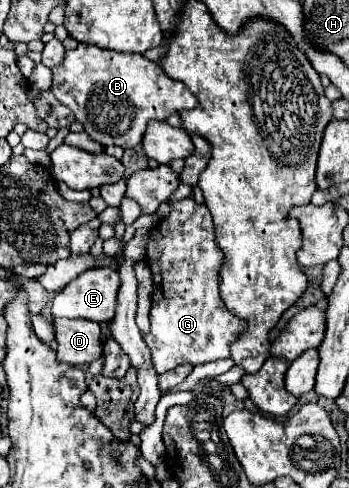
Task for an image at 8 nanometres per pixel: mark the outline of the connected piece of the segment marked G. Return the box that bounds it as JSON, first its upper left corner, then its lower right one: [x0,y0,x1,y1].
[145,197,243,373]

